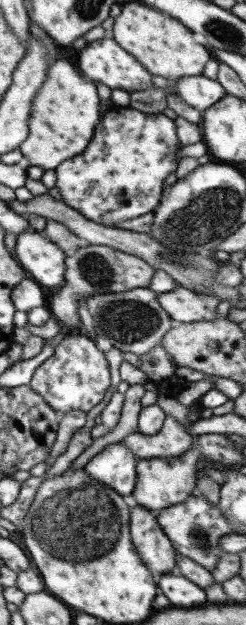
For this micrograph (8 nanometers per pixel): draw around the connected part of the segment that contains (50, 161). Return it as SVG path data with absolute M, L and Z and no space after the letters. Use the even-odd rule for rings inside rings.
M62 59L48 69L46 82L34 98L32 116L28 120L30 136L19 146L30 165L40 166L44 171L52 170L64 160L84 152L90 144L92 132L100 120L100 104L96 85L86 82L80 73L74 64Z

